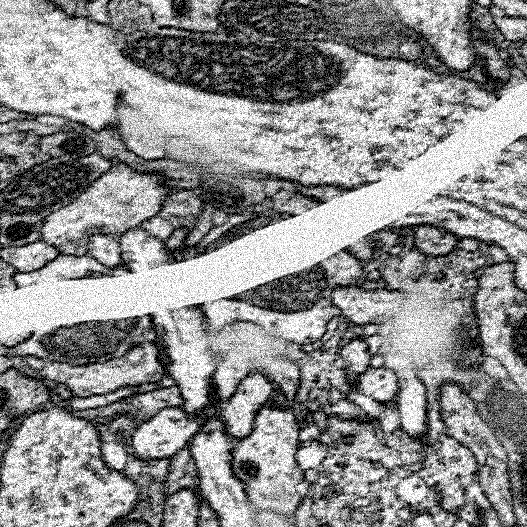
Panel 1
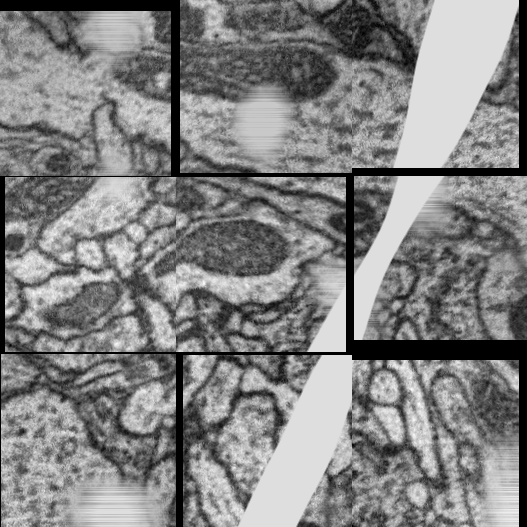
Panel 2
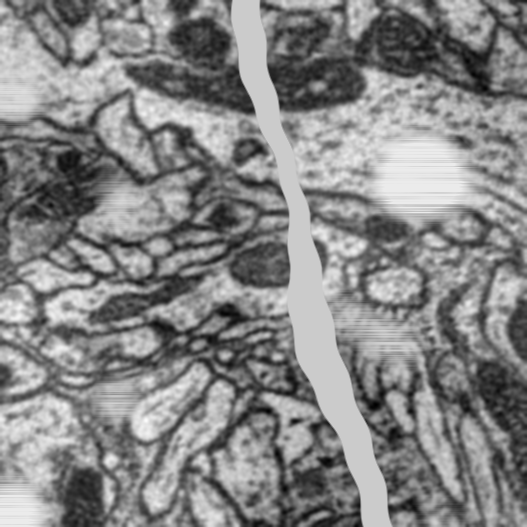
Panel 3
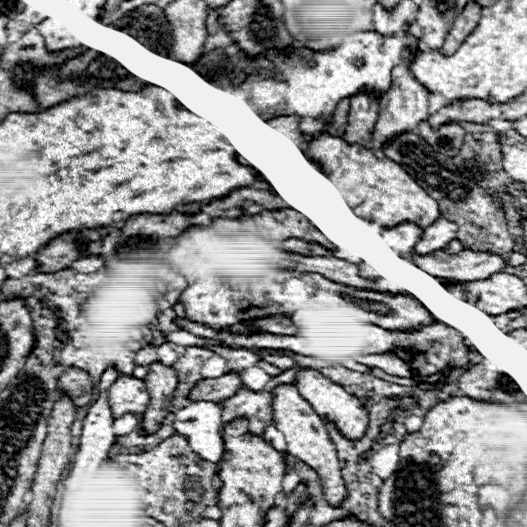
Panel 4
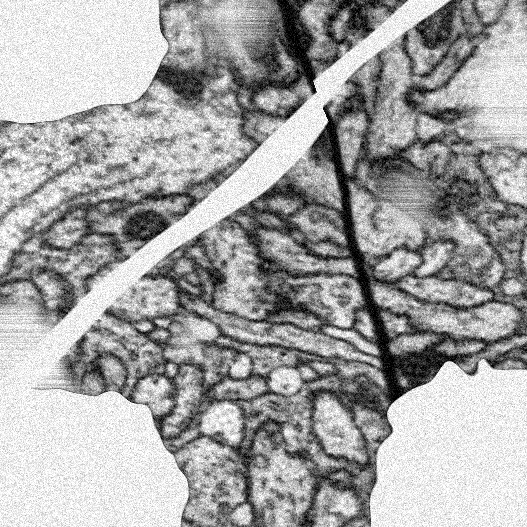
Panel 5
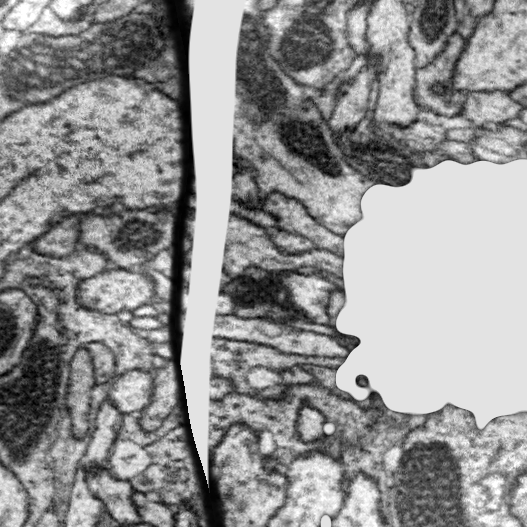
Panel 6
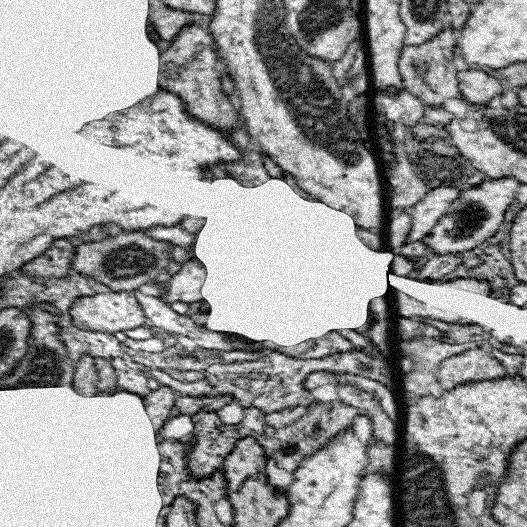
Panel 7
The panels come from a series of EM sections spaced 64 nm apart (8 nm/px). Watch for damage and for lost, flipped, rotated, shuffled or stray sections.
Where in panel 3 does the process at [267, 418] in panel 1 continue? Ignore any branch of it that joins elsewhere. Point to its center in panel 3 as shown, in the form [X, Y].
[244, 468]

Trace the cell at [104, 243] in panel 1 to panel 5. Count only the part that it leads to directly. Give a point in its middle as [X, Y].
[435, 255]

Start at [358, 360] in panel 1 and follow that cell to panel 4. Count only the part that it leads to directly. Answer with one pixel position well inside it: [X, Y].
[162, 380]

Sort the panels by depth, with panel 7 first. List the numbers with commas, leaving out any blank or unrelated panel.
7, 6, 5, 4, 3, 2, 1

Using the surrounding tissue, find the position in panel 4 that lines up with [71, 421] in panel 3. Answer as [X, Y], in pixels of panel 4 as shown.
[432, 427]

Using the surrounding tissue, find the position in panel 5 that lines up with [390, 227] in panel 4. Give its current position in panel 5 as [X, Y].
[383, 258]

